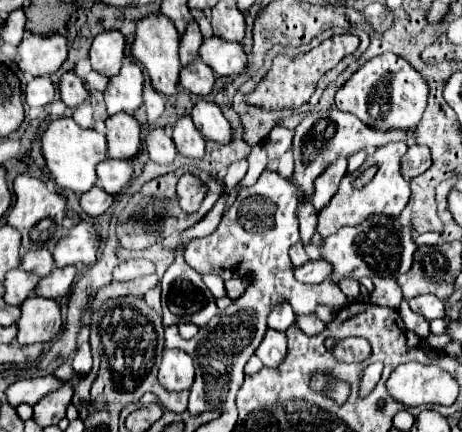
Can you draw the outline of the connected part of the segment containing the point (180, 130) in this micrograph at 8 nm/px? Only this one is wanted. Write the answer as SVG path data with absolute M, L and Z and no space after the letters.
M180 117L176 121L172 137L174 137L178 153L194 157L194 159L200 159L204 155L204 143L206 141L202 139L202 133L194 127L190 117Z

